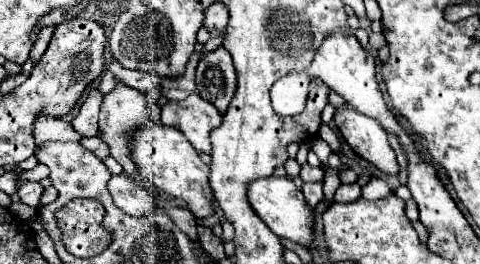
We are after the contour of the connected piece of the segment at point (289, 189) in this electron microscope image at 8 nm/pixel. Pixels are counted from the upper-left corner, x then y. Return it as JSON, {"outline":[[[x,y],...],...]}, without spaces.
{"outline":[[[262,177],[256,179],[248,185],[248,201],[250,207],[256,211],[256,215],[278,235],[284,239],[298,241],[300,245],[310,245],[314,235],[312,235],[312,225],[314,225],[314,213],[304,201],[302,191],[292,183],[288,177]]]}

